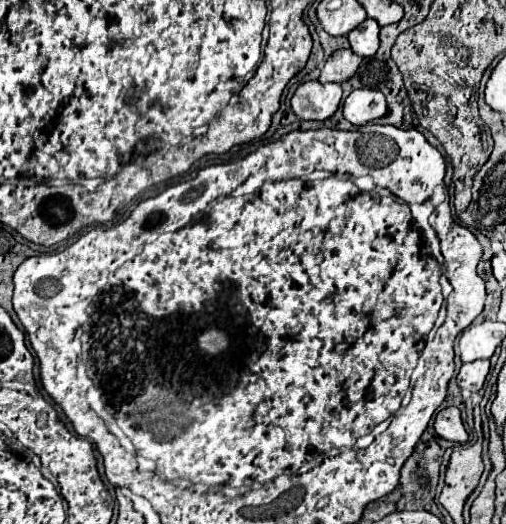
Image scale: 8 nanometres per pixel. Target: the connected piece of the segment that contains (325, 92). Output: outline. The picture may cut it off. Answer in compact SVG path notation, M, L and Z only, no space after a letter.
M307 81L291 97L291 111L303 121L325 121L341 103L341 85Z

